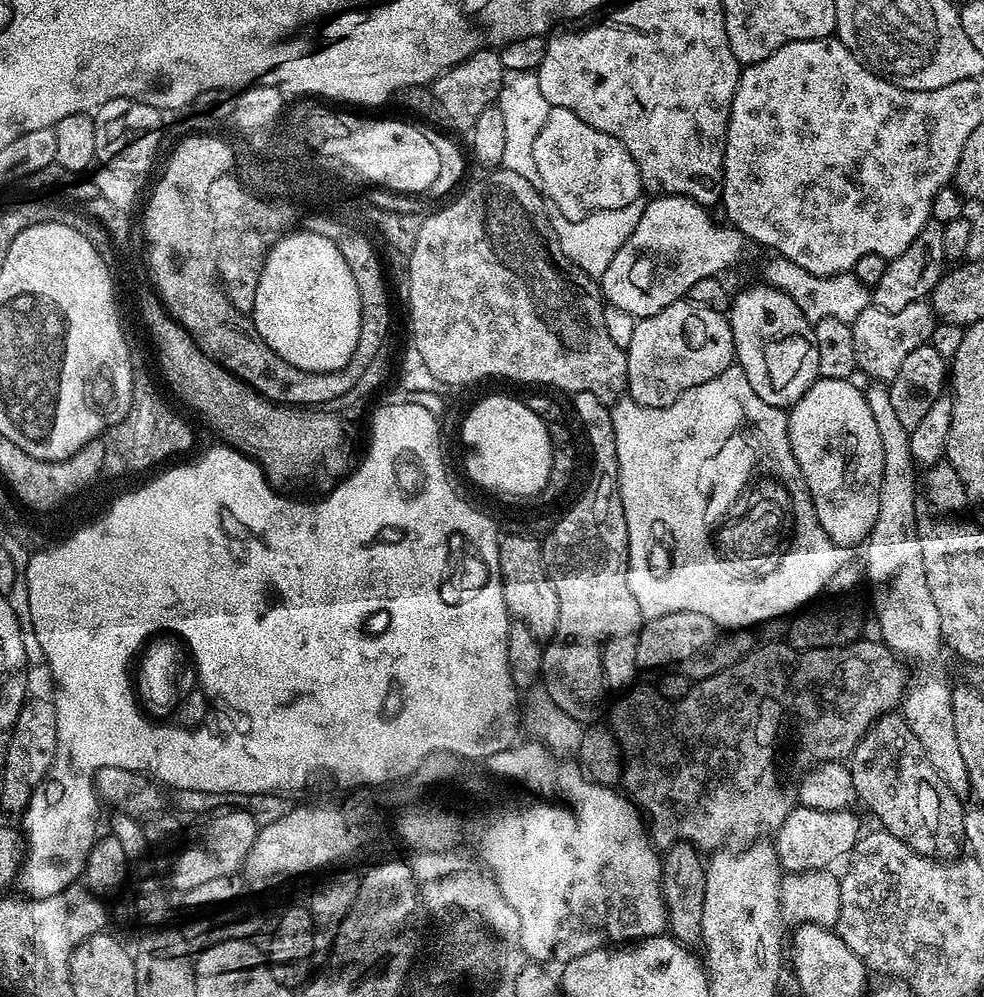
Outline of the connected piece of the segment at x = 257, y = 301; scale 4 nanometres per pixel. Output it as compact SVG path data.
M308 232L308 256L300 256L304 252L304 244L300 240L295 240L295 235L285 234L276 241L268 250L268 256L264 260L264 269L260 271L260 281L258 282L258 290L254 294L254 306L250 313L252 325L258 330L258 334L266 342L266 346L270 346L270 350L279 359L290 362L294 366L298 366L307 372L330 372L338 371L342 367L346 367L350 362L354 348L357 345L358 328L359 328L359 298L358 289L354 284L354 277L347 266L345 259L340 253L339 243L330 238L326 238L317 232Z

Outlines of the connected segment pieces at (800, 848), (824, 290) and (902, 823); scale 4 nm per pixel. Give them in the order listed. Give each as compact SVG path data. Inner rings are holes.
M797 805L787 815L786 821L774 834L776 853L781 869L787 873L810 872L830 867L840 858L845 859L862 832L860 822L853 811L822 811Z
M773 255L771 259L768 269L764 272L765 278L768 279L765 281L771 287L781 288L783 292L790 294L790 298L794 298L794 302L809 322L833 316L851 324L858 318L858 314L862 314L862 310L870 307L870 290L862 282L858 282L858 278L854 275L815 276L802 270L802 266L794 266L794 262L790 262L784 256Z
M903 715L879 716L869 726L851 754L850 769L857 801L861 805L864 803L876 815L876 820L880 823L877 825L883 831L894 834L894 838L906 842L910 850L931 860L955 860L961 855L965 847L962 830L965 805L961 797L955 796L950 786L946 786L946 782L938 778L934 766L930 766L930 758L926 758L926 750L922 750L922 742L914 738L914 730L906 726Z

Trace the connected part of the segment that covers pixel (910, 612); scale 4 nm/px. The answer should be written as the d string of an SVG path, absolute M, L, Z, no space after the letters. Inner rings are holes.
M884 382L869 383L869 388L863 389L866 398L866 406L870 406L870 415L874 418L875 424L878 425L878 434L882 437L882 458L884 465L882 466L882 490L878 490L878 518L874 518L874 526L870 530L868 539L863 545L864 551L864 572L868 575L868 584L872 587L872 604L876 607L876 624L880 627L878 633L879 639L888 647L891 652L895 652L901 661L908 660L932 660L939 652L942 652L942 641L940 639L940 627L938 626L938 610L934 607L934 598L930 595L930 586L926 586L926 566L922 566L922 545L918 542L918 530L916 529L916 498L918 495L918 465L912 458L910 450L910 438L908 437L909 429L902 426L902 422L898 419L898 414L894 411L894 405L890 403L890 390L888 384Z

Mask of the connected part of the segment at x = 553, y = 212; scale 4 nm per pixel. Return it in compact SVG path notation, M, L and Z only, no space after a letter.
M634 200L628 206L618 206L616 210L598 210L581 220L565 218L557 208L548 208L548 221L552 232L560 244L562 254L574 262L586 275L599 278L606 274L606 266L614 262L614 254L622 250L626 238L634 234L634 226L638 226L638 218L642 218L645 201Z

